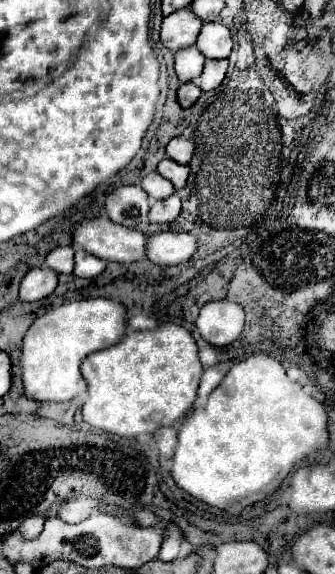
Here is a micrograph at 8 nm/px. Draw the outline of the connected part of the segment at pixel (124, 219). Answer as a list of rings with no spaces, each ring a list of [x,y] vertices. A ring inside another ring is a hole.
[[[126,185],[114,189],[106,197],[106,213],[108,217],[124,227],[136,227],[148,217],[148,193],[138,185]]]

